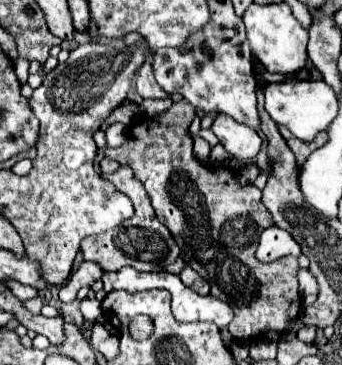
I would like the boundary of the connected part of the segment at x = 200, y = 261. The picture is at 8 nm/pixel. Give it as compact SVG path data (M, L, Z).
M188 102L172 104L166 112L146 120L146 124L136 126L130 132L130 138L118 146L118 148L106 148L106 158L116 160L120 166L128 166L134 170L134 176L144 184L152 208L156 212L156 218L172 232L176 244L182 250L182 260L192 266L210 286L210 294L214 298L230 302L234 308L234 320L228 324L230 334L234 334L234 340L250 342L260 332L274 330L282 334L286 330L286 324L290 320L296 320L302 310L300 290L298 290L298 258L286 256L278 258L276 262L262 264L256 260L254 252L258 246L258 236L264 228L272 226L272 216L268 214L266 206L262 204L262 192L254 184L242 186L240 180L230 172L228 168L216 166L210 168L194 158L192 154L192 136L190 136L190 124L196 116L194 106L188 106Z

